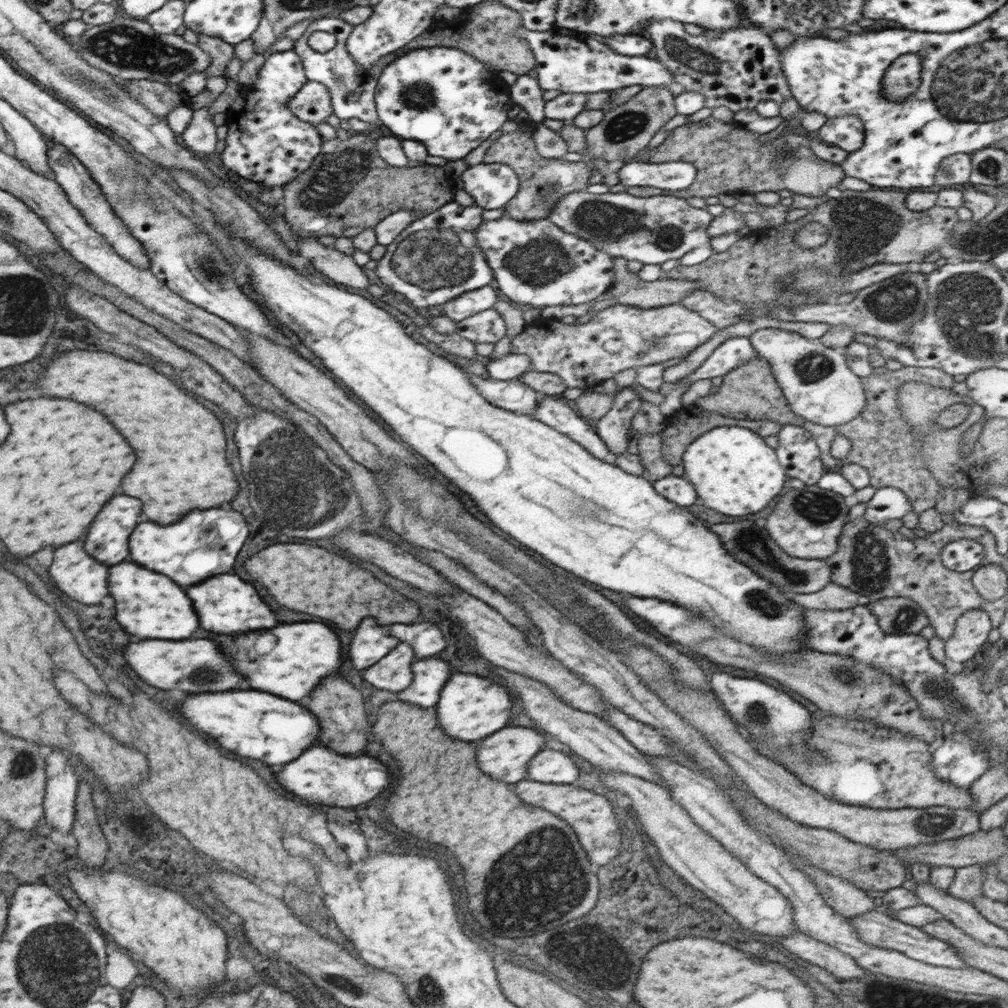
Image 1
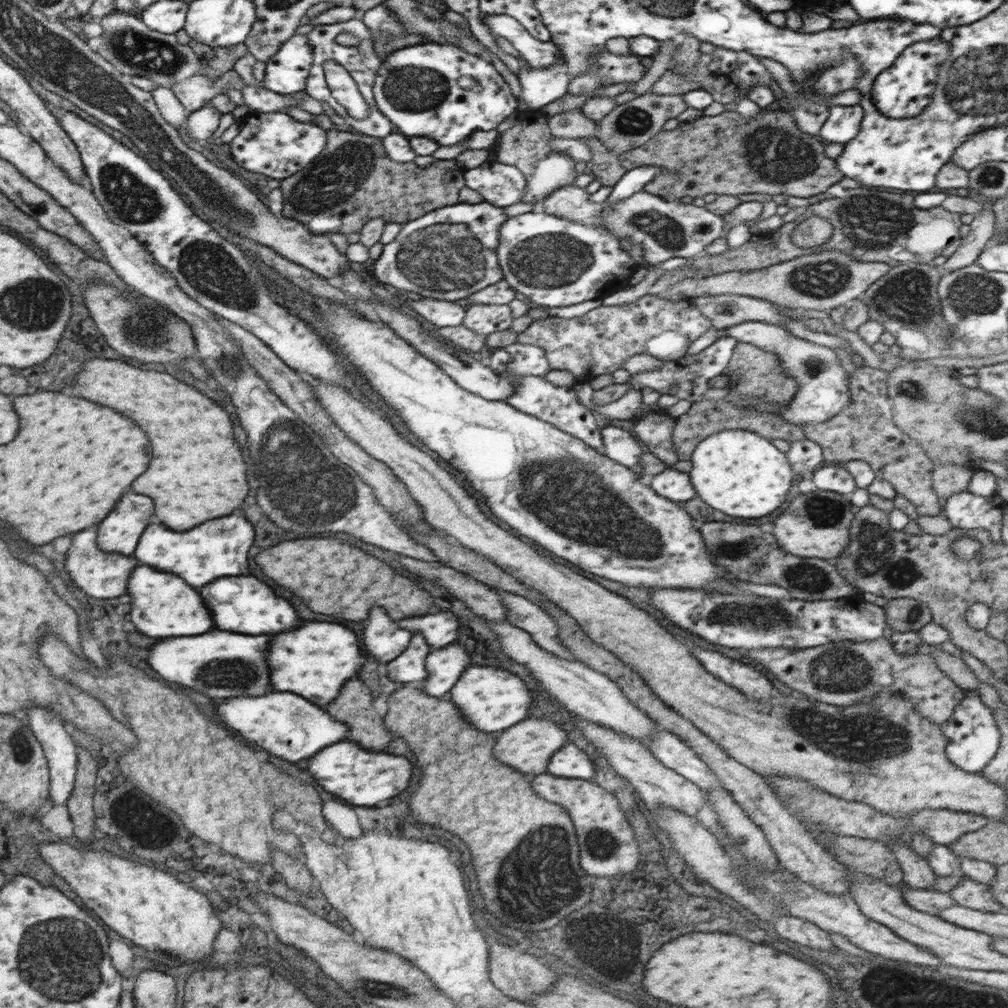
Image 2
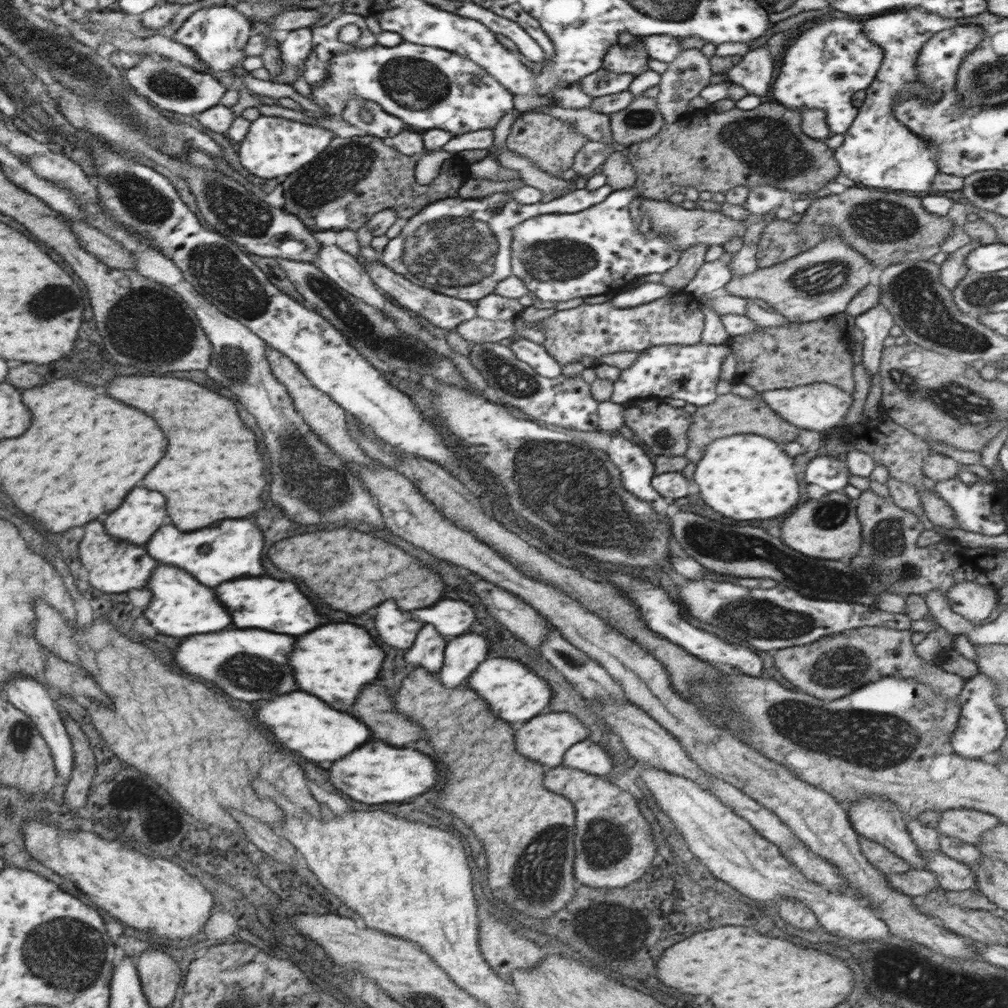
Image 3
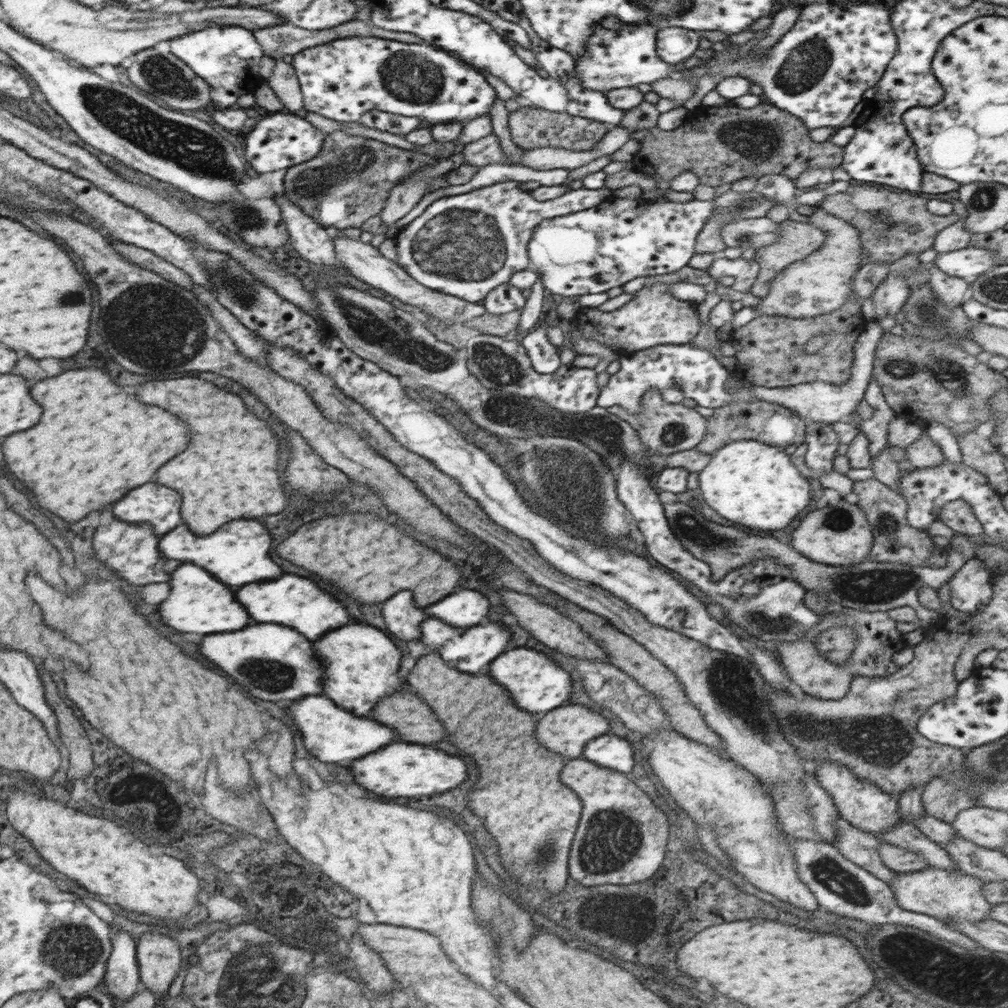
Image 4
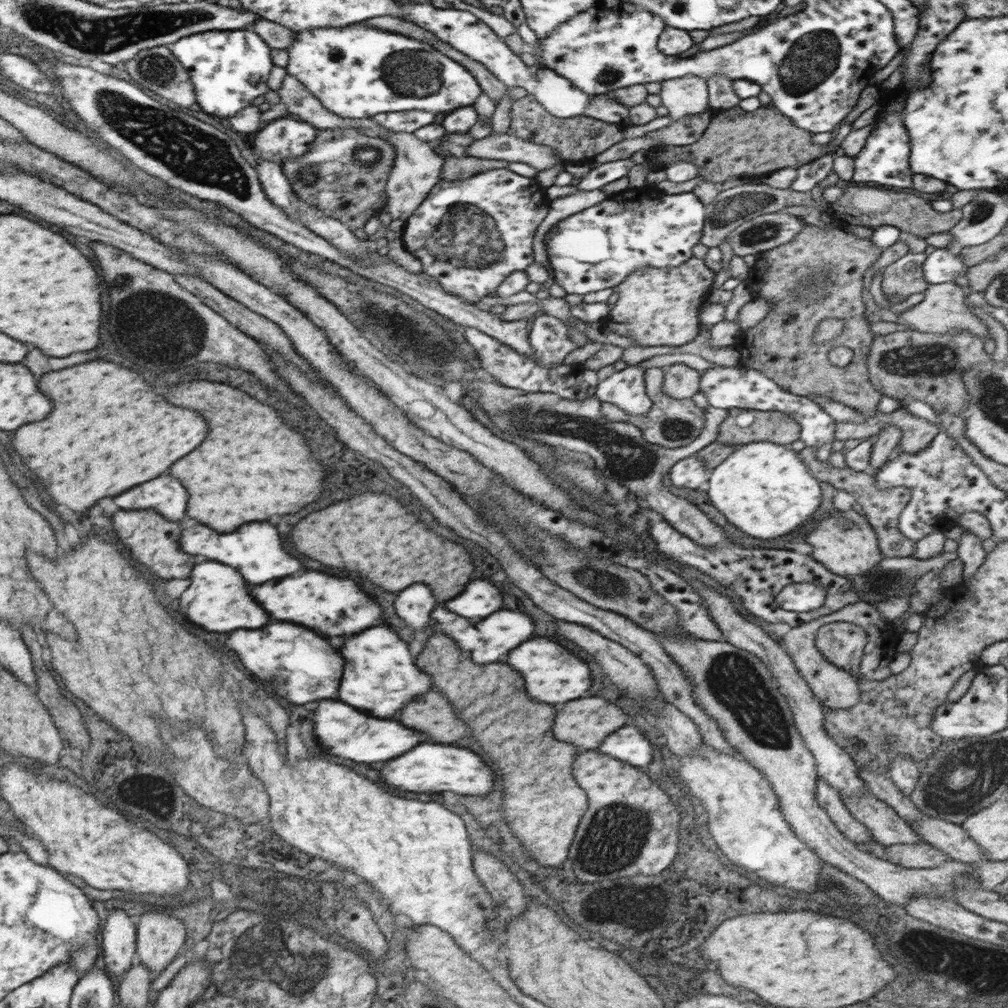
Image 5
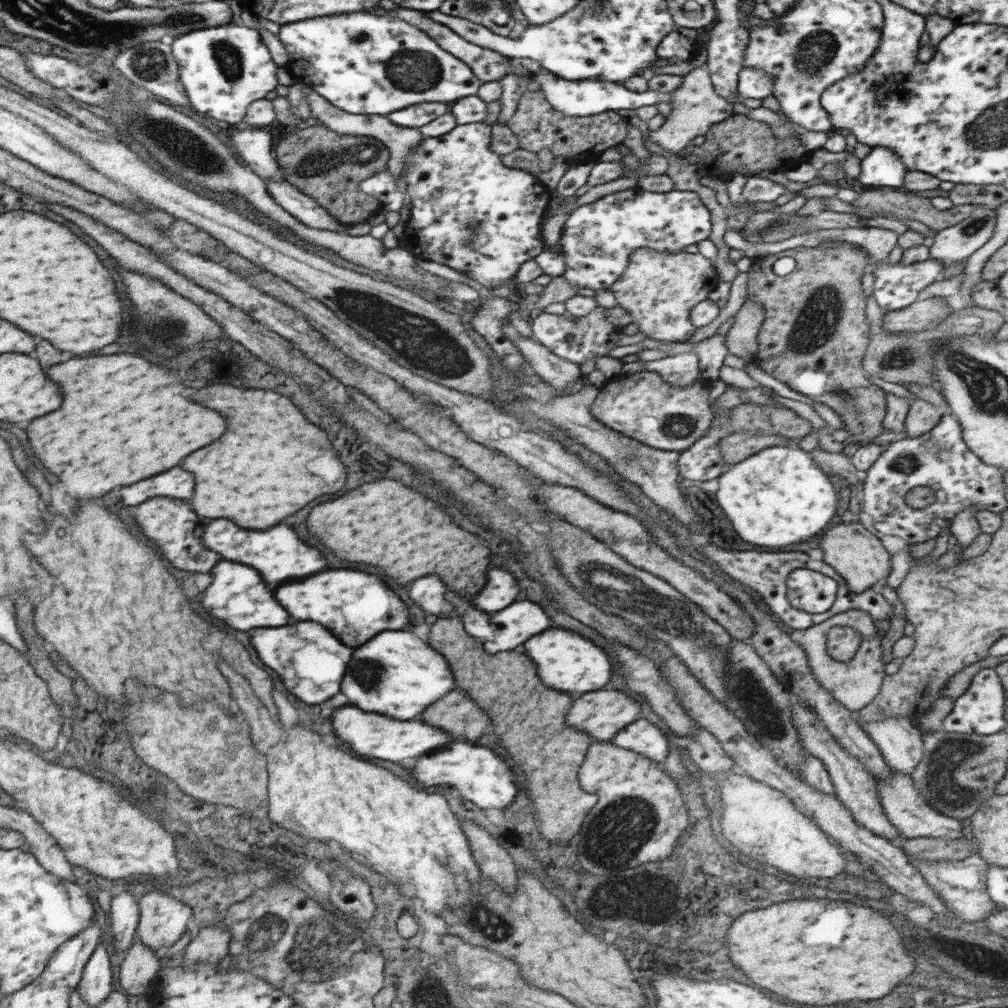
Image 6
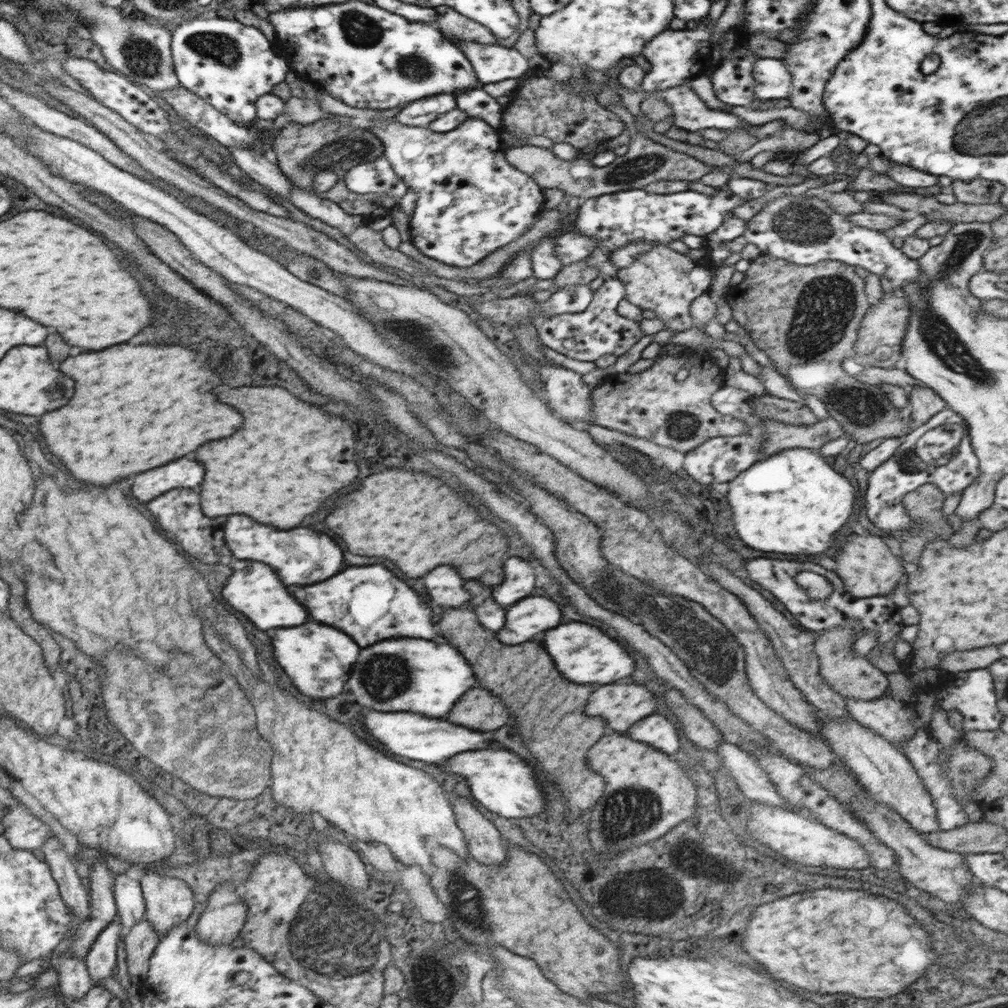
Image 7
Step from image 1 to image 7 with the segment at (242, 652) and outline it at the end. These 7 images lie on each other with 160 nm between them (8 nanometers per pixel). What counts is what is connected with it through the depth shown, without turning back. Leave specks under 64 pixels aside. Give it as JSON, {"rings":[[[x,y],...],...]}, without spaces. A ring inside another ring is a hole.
{"rings":[[[392,638],[360,650],[348,684],[360,706],[378,712],[414,712],[428,718],[448,714],[466,690],[479,686],[471,665],[451,642],[438,644],[421,638]]]}

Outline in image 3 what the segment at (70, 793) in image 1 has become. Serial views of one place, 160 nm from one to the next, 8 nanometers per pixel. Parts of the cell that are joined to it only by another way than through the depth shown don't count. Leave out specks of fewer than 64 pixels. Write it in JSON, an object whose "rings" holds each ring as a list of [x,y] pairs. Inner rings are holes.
{"rings":[[[16,678],[12,680],[8,686],[4,686],[6,690],[6,696],[8,696],[8,702],[14,704],[14,706],[20,706],[20,711],[30,716],[35,722],[35,726],[39,728],[44,740],[47,741],[47,745],[52,749],[52,755],[56,760],[56,771],[60,772],[60,776],[68,778],[68,774],[72,771],[72,764],[75,764],[75,754],[72,754],[72,744],[70,744],[70,738],[66,734],[67,728],[64,728],[62,724],[62,718],[60,718],[60,712],[54,708],[54,702],[48,698],[46,694],[46,688],[42,681],[36,679],[28,680],[28,678]]]}

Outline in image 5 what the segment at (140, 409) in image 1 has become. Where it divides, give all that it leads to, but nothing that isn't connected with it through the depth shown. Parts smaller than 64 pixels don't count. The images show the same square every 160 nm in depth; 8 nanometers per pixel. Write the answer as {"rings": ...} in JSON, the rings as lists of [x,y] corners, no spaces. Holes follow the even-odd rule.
{"rings":[[[192,380],[182,382],[164,394],[164,398],[172,398],[176,406],[196,410],[208,422],[208,438],[200,448],[188,454],[184,462],[176,462],[170,474],[176,474],[176,478],[184,480],[184,486],[192,490],[188,516],[220,534],[232,532],[244,522],[262,522],[274,514],[298,512],[302,506],[318,498],[326,476],[318,460],[306,458],[308,450],[304,450],[304,440],[278,418],[274,408],[248,394],[244,396],[242,390],[224,386],[228,384]],[[290,448],[296,458],[286,458]],[[248,462],[252,466],[248,466]]]}

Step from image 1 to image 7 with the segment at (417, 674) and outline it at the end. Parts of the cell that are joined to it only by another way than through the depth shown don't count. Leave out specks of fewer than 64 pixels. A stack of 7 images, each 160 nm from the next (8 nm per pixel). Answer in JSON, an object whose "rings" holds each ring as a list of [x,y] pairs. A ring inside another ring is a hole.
{"rings":[[[543,595],[528,596],[520,599],[513,605],[507,607],[504,626],[497,631],[497,638],[502,644],[519,645],[520,643],[531,641],[546,630],[556,628],[562,623],[562,612],[558,604],[551,598]]]}

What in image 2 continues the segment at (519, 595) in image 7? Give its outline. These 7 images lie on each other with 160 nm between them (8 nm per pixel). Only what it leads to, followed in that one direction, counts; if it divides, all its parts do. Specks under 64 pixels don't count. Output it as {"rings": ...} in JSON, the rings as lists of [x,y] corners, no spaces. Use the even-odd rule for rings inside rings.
{"rings":[[[433,610],[426,615],[412,616],[397,623],[400,628],[419,632],[433,650],[454,643],[459,631],[458,617],[450,611]]]}

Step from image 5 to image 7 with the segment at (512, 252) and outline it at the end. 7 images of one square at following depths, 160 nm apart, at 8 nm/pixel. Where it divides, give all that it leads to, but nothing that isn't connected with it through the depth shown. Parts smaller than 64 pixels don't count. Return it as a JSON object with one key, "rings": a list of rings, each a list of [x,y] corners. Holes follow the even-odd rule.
{"rings":[[[395,117],[370,120],[372,132],[385,146],[384,155],[390,168],[416,193],[416,207],[410,219],[409,232],[412,244],[438,262],[470,268],[488,254],[515,242],[543,210],[543,188],[527,174],[512,166],[505,157],[499,130],[485,120],[467,118],[450,132],[438,133],[426,127],[406,126]]]}

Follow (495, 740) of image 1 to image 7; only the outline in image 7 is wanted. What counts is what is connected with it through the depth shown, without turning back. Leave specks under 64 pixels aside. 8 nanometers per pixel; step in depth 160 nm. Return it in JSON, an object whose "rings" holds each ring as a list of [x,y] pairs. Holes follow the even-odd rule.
{"rings":[[[616,682],[597,686],[584,713],[604,719],[607,732],[626,733],[636,722],[656,712],[657,706],[656,696],[645,686]]]}

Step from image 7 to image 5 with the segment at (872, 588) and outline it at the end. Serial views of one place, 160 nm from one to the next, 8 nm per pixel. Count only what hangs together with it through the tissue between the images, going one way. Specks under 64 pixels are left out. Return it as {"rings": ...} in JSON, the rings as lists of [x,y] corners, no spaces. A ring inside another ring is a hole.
{"rings":[[[857,507],[840,512],[836,518],[824,518],[818,522],[818,526],[806,534],[806,542],[812,546],[812,558],[816,558],[830,572],[843,577],[867,573],[884,558],[875,530],[865,515],[858,513]]]}

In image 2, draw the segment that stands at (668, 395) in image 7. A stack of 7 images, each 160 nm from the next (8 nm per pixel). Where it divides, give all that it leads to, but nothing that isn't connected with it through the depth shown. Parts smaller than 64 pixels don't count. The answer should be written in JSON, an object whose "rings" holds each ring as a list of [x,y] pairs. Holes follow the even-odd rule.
{"rings":[[[659,407],[659,410],[653,410],[636,420],[634,425],[636,438],[640,438],[650,453],[665,462],[668,467],[679,461],[672,442],[676,420],[668,415],[666,409]]]}

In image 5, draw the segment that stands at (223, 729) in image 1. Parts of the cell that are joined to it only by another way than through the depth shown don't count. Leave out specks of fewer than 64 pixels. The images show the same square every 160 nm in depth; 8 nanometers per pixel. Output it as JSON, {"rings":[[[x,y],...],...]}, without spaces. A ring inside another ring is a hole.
{"rings":[[[320,700],[318,708],[314,710],[314,732],[316,732],[317,742],[324,748],[326,754],[356,760],[356,762],[380,762],[380,760],[392,760],[406,750],[414,748],[420,744],[420,734],[412,728],[404,728],[398,722],[392,720],[380,720],[380,718],[370,718],[366,714],[360,714],[358,710],[354,712],[352,706],[342,704],[342,702],[332,702],[332,700]]]}

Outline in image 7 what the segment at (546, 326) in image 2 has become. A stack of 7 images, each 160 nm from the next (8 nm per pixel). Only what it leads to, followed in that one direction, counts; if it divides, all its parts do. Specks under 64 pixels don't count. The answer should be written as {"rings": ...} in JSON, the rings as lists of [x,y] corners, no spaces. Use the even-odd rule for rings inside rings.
{"rings":[[[658,244],[650,252],[639,254],[627,267],[617,270],[615,283],[624,288],[625,299],[641,310],[656,312],[658,319],[665,322],[665,329],[682,332],[693,326],[689,313],[695,298],[711,288],[714,274],[708,259],[693,259],[688,254],[674,252],[667,245]]]}

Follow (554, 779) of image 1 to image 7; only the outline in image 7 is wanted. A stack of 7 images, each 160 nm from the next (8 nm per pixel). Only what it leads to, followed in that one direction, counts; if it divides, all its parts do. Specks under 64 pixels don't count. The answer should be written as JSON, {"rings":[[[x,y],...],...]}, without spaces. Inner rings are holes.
{"rings":[[[652,714],[642,721],[636,722],[626,732],[626,735],[670,756],[675,756],[680,746],[676,726],[660,714],[654,714],[654,716]]]}

